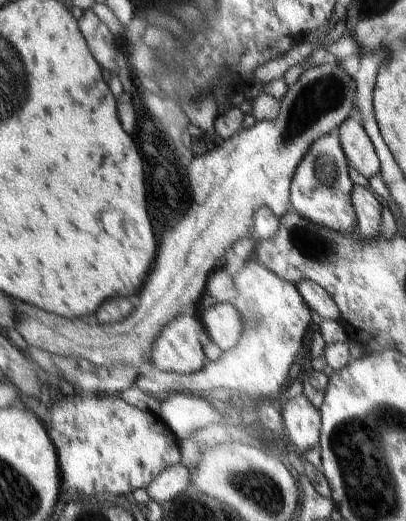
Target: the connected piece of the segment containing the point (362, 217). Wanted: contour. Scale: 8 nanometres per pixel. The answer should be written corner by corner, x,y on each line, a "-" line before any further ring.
354,184
350,196
356,213
358,234
364,240
373,239
381,233
382,204
373,192
357,184

